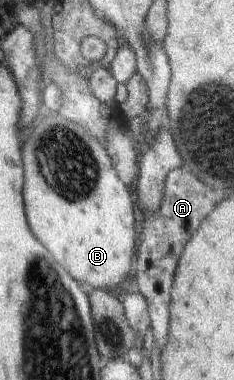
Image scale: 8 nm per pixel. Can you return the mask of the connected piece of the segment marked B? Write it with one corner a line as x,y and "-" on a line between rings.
48,112
48,117
30,131
22,145
24,161
24,207
26,219
34,237
54,255
54,259
78,281
88,283
94,289
114,293
124,289
124,282
133,273
139,238
139,216
136,211
133,190
126,187
102,145
90,135
84,125
72,123
59,113

